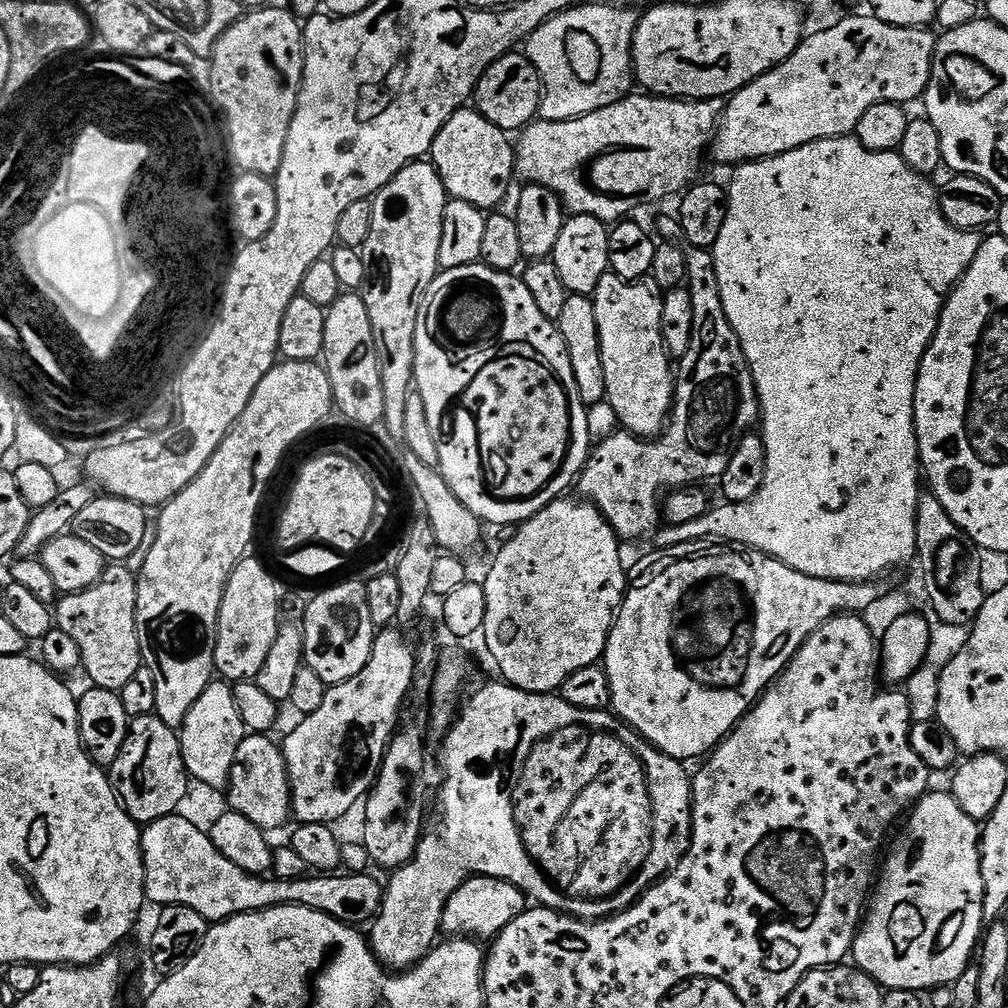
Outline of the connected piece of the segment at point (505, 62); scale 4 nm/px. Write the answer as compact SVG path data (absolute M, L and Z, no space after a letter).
M513 50L491 64L486 74L482 74L474 93L476 111L509 134L519 133L537 119L542 95L538 70L528 61L527 55L520 53L519 56L518 53Z

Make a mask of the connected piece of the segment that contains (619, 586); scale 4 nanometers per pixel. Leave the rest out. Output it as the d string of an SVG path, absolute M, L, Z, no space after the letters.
M561 498L553 504L548 504L538 514L525 520L523 524L515 529L516 532L500 548L496 561L491 561L489 577L483 584L486 590L486 622L482 629L482 641L488 647L496 668L501 672L503 683L511 684L513 688L520 688L524 692L543 692L545 694L555 693L574 674L574 670L582 670L586 666L597 663L604 655L604 647L608 645L608 635L612 629L612 623L616 620L616 614L620 611L620 603L624 600L624 593L628 590L629 579L626 575L626 564L620 561L620 547L622 541L616 535L616 531L609 526L606 518L593 506L583 499L568 500Z

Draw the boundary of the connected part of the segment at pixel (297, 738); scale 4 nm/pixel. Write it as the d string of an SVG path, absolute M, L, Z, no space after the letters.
M389 626L383 630L377 631L376 641L370 650L370 662L366 662L366 666L362 666L362 670L358 674L354 674L354 678L350 678L341 684L333 684L328 688L326 698L322 698L322 706L318 706L318 710L307 713L303 717L304 721L289 734L285 740L282 740L282 751L284 753L284 761L286 762L286 770L288 771L288 781L290 782L290 795L292 798L292 816L299 821L300 824L327 824L335 825L335 820L340 820L352 807L359 805L361 801L371 792L373 784L376 783L376 776L380 772L380 767L384 761L384 751L388 749L388 744L392 740L392 733L396 731L398 723L401 721L400 707L404 704L404 699L408 696L408 691L413 691L414 681L416 678L416 648L408 645L408 640L400 632L395 632L395 627Z

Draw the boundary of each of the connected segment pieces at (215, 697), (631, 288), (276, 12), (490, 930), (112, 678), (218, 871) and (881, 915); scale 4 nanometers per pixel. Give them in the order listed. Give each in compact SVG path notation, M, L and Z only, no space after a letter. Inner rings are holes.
M220 678L213 679L206 690L202 690L202 698L190 706L190 714L186 714L184 726L179 729L178 735L184 769L189 777L217 790L227 789L234 754L238 754L238 746L242 746L246 735L242 714L238 714L238 702L234 702L232 684Z
M605 274L598 282L594 299L602 346L602 370L606 370L606 403L612 407L614 414L618 414L619 427L623 431L637 438L659 437L667 425L674 399L674 368L662 338L660 319L664 297L661 289L648 278L630 281L623 280L621 276Z
M265 6L259 10L249 11L247 14L241 15L232 27L226 29L222 34L220 41L216 43L210 57L212 63L212 80L216 83L216 100L215 103L221 104L224 108L232 108L228 112L228 128L226 124L226 140L230 145L230 156L236 159L236 164L241 173L254 172L264 177L275 177L276 171L280 168L282 162L282 154L286 146L286 134L290 130L290 122L294 118L294 110L296 109L296 100L300 97L300 83L302 82L302 74L304 73L304 33L302 24L299 19L287 8L273 8Z
M469 875L461 879L458 890L450 894L440 918L443 931L452 938L475 938L480 942L488 942L499 936L500 931L514 918L526 911L526 897L518 886L493 876ZM469 879L469 880L468 880ZM485 940L485 941L484 941Z
M120 562L105 567L100 576L99 584L90 586L81 592L69 592L59 597L54 608L55 627L66 630L70 638L78 646L82 653L82 672L92 679L91 683L97 688L105 688L111 692L119 692L140 667L140 643L138 642L138 630L136 629L136 581L137 573L131 572Z
M175 814L147 825L140 837L140 849L144 855L145 897L163 906L177 904L198 910L209 922L229 920L231 916L261 912L283 904L301 904L330 914L344 924L360 926L363 920L371 921L380 910L382 884L372 876L305 874L299 880L265 878L234 866L234 862L214 846L207 831Z
M948 790L929 791L916 801L907 820L908 825L897 838L888 861L885 864L883 861L874 895L867 905L850 956L855 967L874 978L881 989L924 994L933 988L955 984L977 955L986 928L980 869L982 828L977 820L966 814L966 810L962 810L962 806L958 806Z

